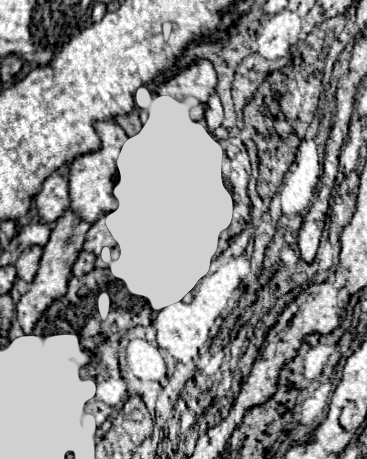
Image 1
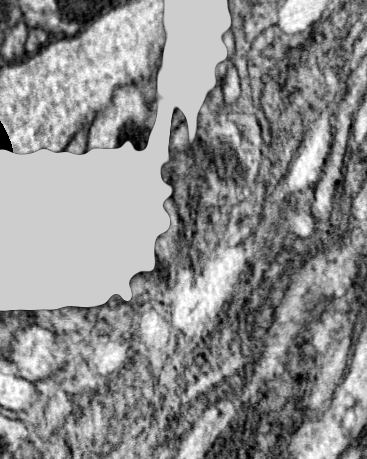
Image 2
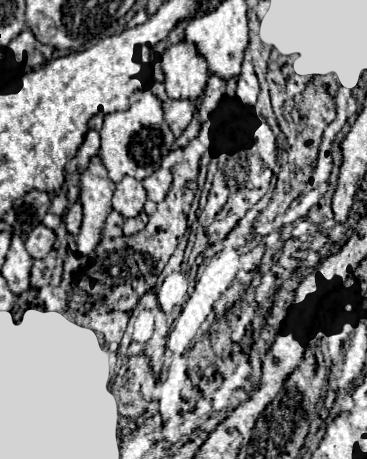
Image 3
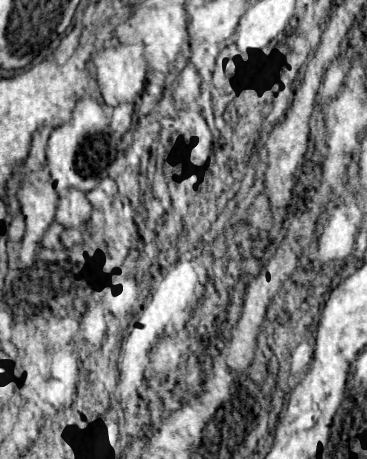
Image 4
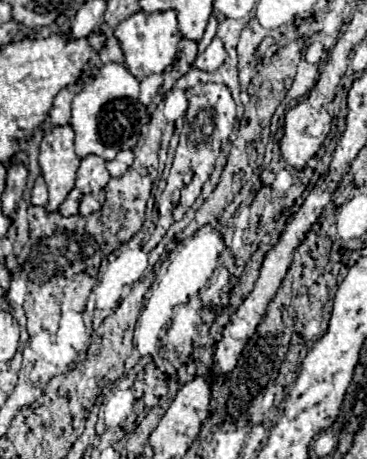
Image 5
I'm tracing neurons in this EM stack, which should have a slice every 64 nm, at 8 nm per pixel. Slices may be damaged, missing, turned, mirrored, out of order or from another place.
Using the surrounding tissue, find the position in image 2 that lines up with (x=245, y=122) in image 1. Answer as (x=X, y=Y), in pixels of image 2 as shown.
(x=262, y=100)

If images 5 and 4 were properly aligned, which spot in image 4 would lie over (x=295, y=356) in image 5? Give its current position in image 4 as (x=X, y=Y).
(x=284, y=382)

